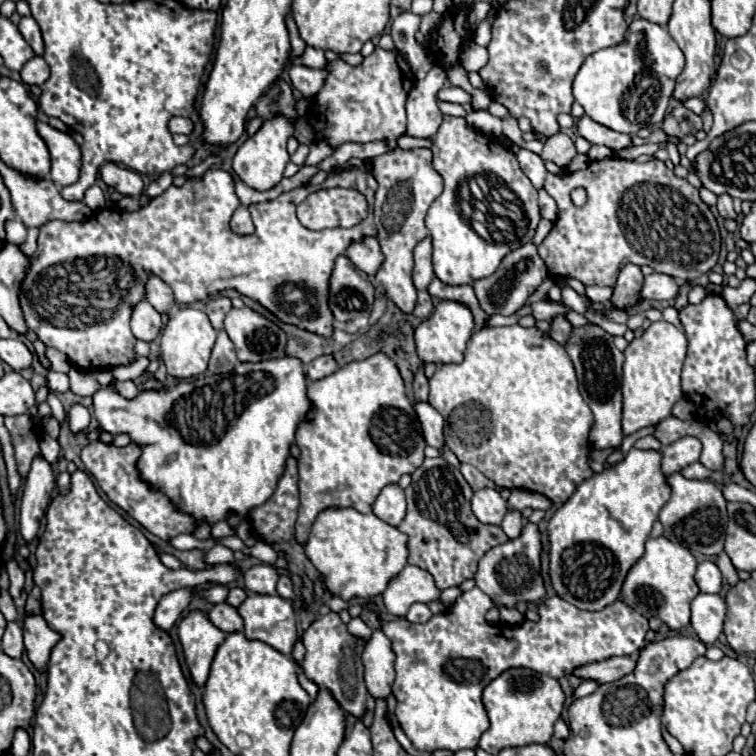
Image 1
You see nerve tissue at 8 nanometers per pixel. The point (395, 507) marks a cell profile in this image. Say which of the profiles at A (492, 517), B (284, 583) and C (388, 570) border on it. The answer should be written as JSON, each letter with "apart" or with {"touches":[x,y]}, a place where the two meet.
{"A":"apart","B":"apart","C":{"touches":[383,520]}}

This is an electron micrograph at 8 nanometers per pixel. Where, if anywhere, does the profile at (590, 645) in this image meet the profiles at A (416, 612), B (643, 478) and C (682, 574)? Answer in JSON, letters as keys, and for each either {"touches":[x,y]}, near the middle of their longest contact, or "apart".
{"A":{"touches":[416,622]},"B":{"touches":[582,608]},"C":{"touches":[633,609]}}

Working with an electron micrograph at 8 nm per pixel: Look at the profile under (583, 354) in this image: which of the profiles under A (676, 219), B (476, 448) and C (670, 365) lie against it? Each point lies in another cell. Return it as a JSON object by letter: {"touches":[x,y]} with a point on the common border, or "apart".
{"A":"apart","B":{"touches":[581,395]},"C":{"touches":[621,395]}}

